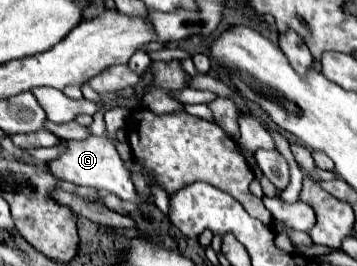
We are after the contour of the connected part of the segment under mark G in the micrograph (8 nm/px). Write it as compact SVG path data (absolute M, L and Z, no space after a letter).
M89 136L87 140L65 140L65 152L61 152L55 160L47 162L47 170L61 182L69 182L75 186L91 186L99 192L111 192L121 200L137 200L135 186L131 182L131 174L123 160L119 158L115 146L107 138Z

